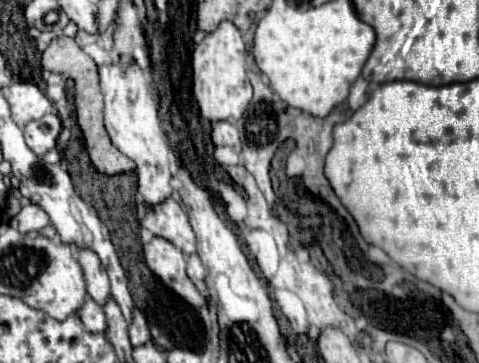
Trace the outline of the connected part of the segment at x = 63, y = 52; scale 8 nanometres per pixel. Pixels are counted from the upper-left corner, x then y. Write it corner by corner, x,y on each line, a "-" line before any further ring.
58,36
50,42
50,46
42,52
42,68
50,70
50,72
58,72
66,78
74,80
74,88
76,88
76,118
78,118
78,126
84,134
84,142
86,142
86,150
90,154
92,164
96,166
98,172
102,174
124,174
124,172
132,172
136,168
136,164
124,156
120,150
116,150
116,146
112,146
104,124
102,124
102,94
98,90
98,70
96,70
96,62
84,54
84,50
74,42
74,38
68,36

